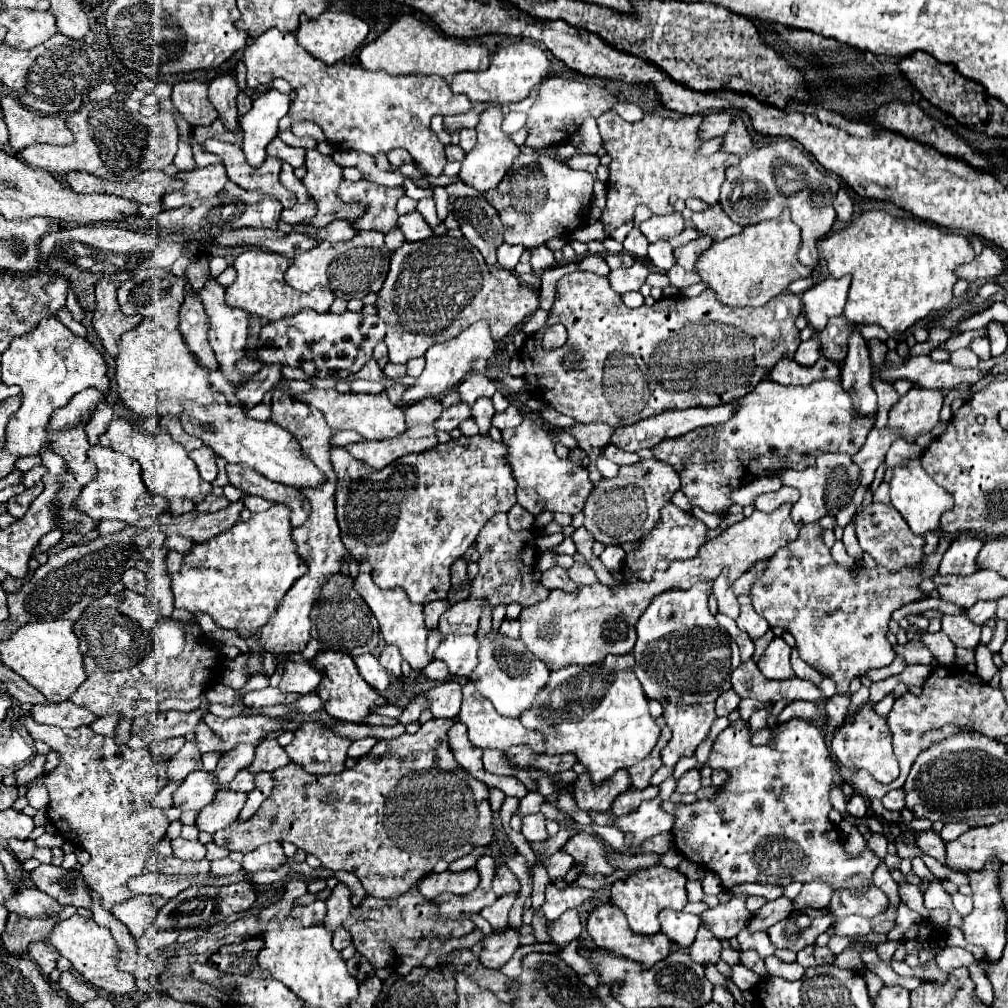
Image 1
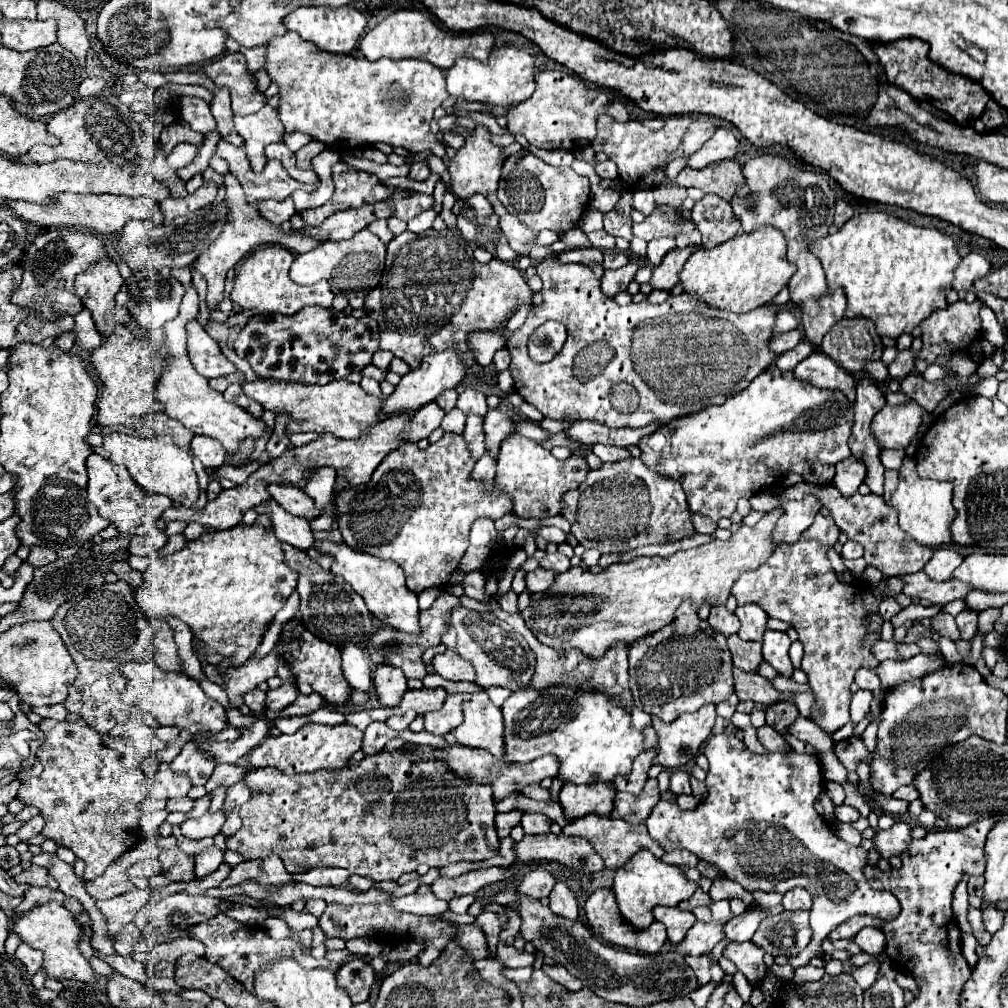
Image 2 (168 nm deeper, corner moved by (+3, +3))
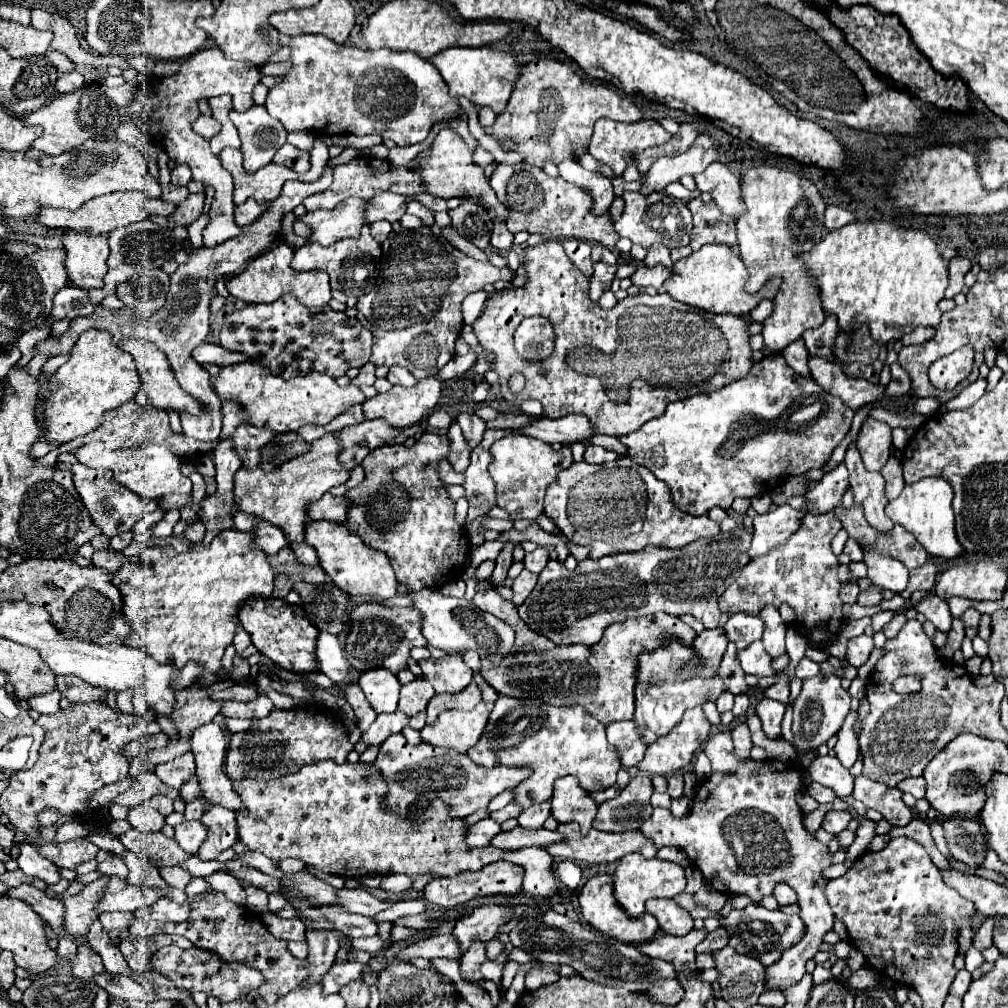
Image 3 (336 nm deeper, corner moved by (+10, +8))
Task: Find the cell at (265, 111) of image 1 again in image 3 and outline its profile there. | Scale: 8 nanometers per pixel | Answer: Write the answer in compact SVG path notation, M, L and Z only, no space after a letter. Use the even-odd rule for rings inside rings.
M253 105L245 113L231 111L229 119L239 131L243 143L241 151L245 155L243 167L249 173L255 173L257 169L271 163L275 151L287 141L287 131L277 119L269 117L263 105Z

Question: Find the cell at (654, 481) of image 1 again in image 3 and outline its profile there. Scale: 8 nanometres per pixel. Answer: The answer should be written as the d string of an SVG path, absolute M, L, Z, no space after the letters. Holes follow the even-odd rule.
M619 457L609 465L573 463L557 475L557 481L547 487L545 515L567 535L575 545L589 547L591 559L625 551L641 551L647 545L683 547L701 537L715 537L719 525L705 517L693 517L675 507L671 489L659 481L649 469L637 465L629 457ZM635 469L645 483L645 497L635 495Z

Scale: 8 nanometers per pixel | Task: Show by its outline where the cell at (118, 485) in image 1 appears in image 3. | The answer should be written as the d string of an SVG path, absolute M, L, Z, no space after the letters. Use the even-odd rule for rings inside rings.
M75 463L71 465L71 471L73 471L73 479L75 479L75 489L79 491L93 523L97 523L101 527L101 531L107 535L107 537L113 537L113 535L121 535L125 531L131 531L133 525L145 515L145 513L151 513L151 511L157 511L159 509L159 503L151 501L151 499L145 499L133 491L129 491L127 487L119 485L115 479L113 479L113 473L111 469L91 469L87 465L81 465L81 463Z

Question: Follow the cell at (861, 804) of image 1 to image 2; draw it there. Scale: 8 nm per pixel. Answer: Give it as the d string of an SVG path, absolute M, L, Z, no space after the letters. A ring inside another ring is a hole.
M846 804L838 806L838 808L834 810L834 814L836 814L836 820L838 820L838 822L856 822L858 816L860 816L856 808L850 808L850 806L846 806Z

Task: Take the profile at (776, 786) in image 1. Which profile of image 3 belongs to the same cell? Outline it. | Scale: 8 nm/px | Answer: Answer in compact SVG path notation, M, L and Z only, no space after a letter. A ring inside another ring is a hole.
M731 731L709 737L703 751L711 761L711 775L699 787L691 811L685 817L675 817L669 809L655 807L651 817L641 823L639 831L647 835L657 849L677 845L687 851L693 867L721 893L749 895L759 903L773 893L777 883L793 887L807 931L795 947L787 949L777 963L767 967L767 983L771 989L795 985L805 975L805 961L815 957L825 933L833 929L835 921L825 897L829 879L823 877L823 869L833 865L833 853L805 829L803 811L795 803L797 793L805 785L805 769L791 761L739 759Z

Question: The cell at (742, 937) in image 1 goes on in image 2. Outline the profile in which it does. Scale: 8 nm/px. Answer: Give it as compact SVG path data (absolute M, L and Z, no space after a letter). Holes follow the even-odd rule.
M728 944L724 948L724 956L736 964L736 968L748 978L752 988L760 984L762 976L766 976L766 966L762 960L764 952L762 948L754 948L754 944Z

